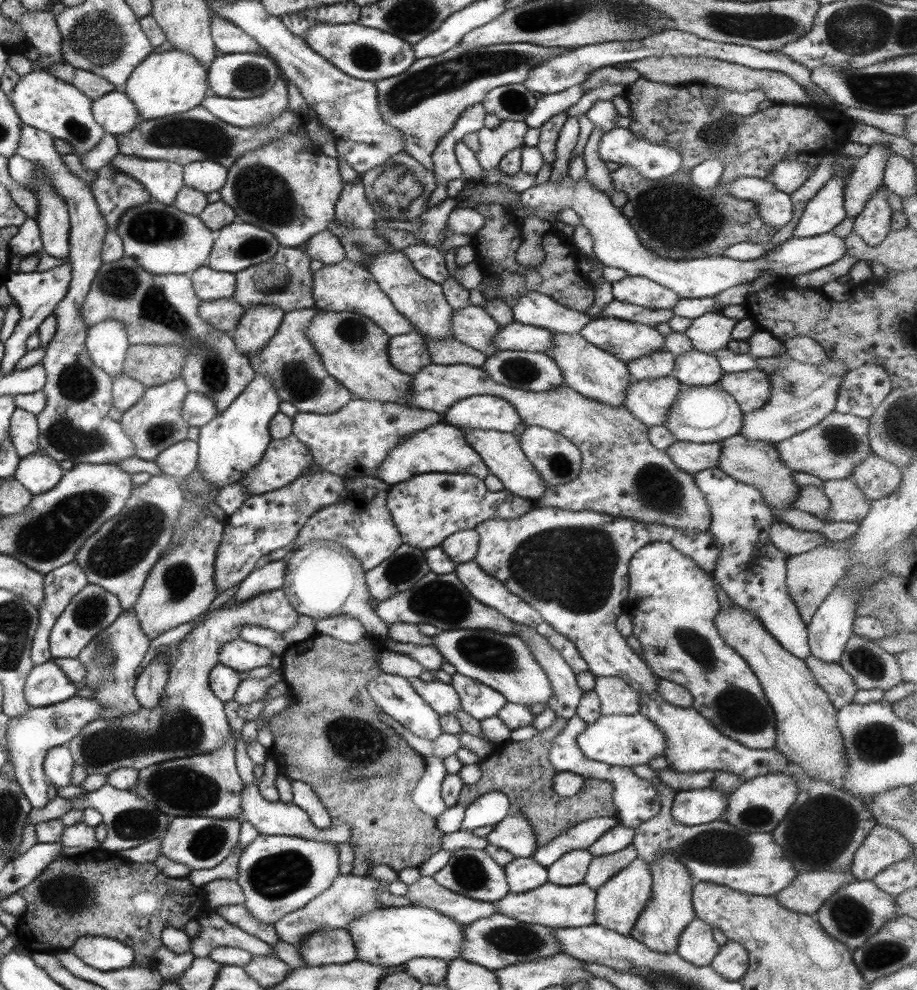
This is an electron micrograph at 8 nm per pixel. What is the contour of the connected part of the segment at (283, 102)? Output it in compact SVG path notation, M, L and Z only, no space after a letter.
M277 79L263 94L246 99L208 94L200 105L216 119L237 128L257 128L271 122L287 107L287 81Z

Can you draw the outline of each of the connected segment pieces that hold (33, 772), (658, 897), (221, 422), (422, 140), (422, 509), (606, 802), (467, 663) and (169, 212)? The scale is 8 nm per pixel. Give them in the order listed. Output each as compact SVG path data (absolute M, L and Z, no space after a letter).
M73 696L51 706L27 709L25 713L7 719L7 750L13 766L16 782L23 795L30 801L31 808L39 809L49 801L47 798L47 781L43 772L43 758L50 748L66 745L84 724L103 714L103 704L95 700Z
M667 850L659 852L659 856L655 856L649 868L652 877L651 895L628 936L633 941L643 944L649 951L661 954L676 953L683 928L695 918L691 905L692 886L695 882Z
M254 375L246 388L229 404L224 412L199 428L198 460L195 470L201 479L209 481L213 487L239 482L241 475L253 469L263 457L270 440L268 424L278 412L280 399L274 385L265 375Z
M528 43L491 44L464 48L455 46L435 57L415 59L397 76L373 81L377 91L377 109L381 119L401 132L403 152L433 173L436 185L445 183L433 172L431 153L467 107L480 103L486 92L498 86L523 84L529 70L549 57L569 49L544 48Z
M441 472L413 475L405 482L390 485L385 502L402 544L422 551L439 546L455 532L474 529L483 520L518 518L533 507L531 500L513 495L505 489L491 492L475 476Z
M556 716L549 727L537 731L531 739L507 742L507 746L481 761L481 766L485 766L485 780L471 786L471 796L481 796L489 791L505 793L509 801L507 815L521 813L525 821L529 821L538 847L545 846L567 828L575 828L578 822L615 816L617 810L612 804L612 784L606 780L584 779L582 789L571 797L561 797L553 791L550 781L556 770L548 760L549 747L565 725L566 720Z
M459 629L437 631L432 638L432 647L452 665L455 672L500 692L506 702L529 706L531 703L546 703L549 700L551 686L545 670L535 663L530 646L517 636L491 630Z
M157 201L131 207L119 217L117 236L121 238L123 256L133 259L143 270L155 275L185 275L206 264L216 233L199 220Z

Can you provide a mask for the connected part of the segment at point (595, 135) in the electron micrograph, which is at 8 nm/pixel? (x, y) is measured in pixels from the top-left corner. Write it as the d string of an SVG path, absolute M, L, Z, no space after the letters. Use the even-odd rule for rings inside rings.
M593 126L581 155L583 156L586 172L584 178L588 181L588 184L601 192L610 194L613 191L613 186L609 170L598 155L598 144L603 133L605 133L605 130L599 130L597 126Z

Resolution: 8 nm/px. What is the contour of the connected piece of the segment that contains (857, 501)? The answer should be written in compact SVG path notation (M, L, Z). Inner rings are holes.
M851 479L823 481L823 494L829 499L824 520L828 522L855 522L866 517L871 500L851 482Z

